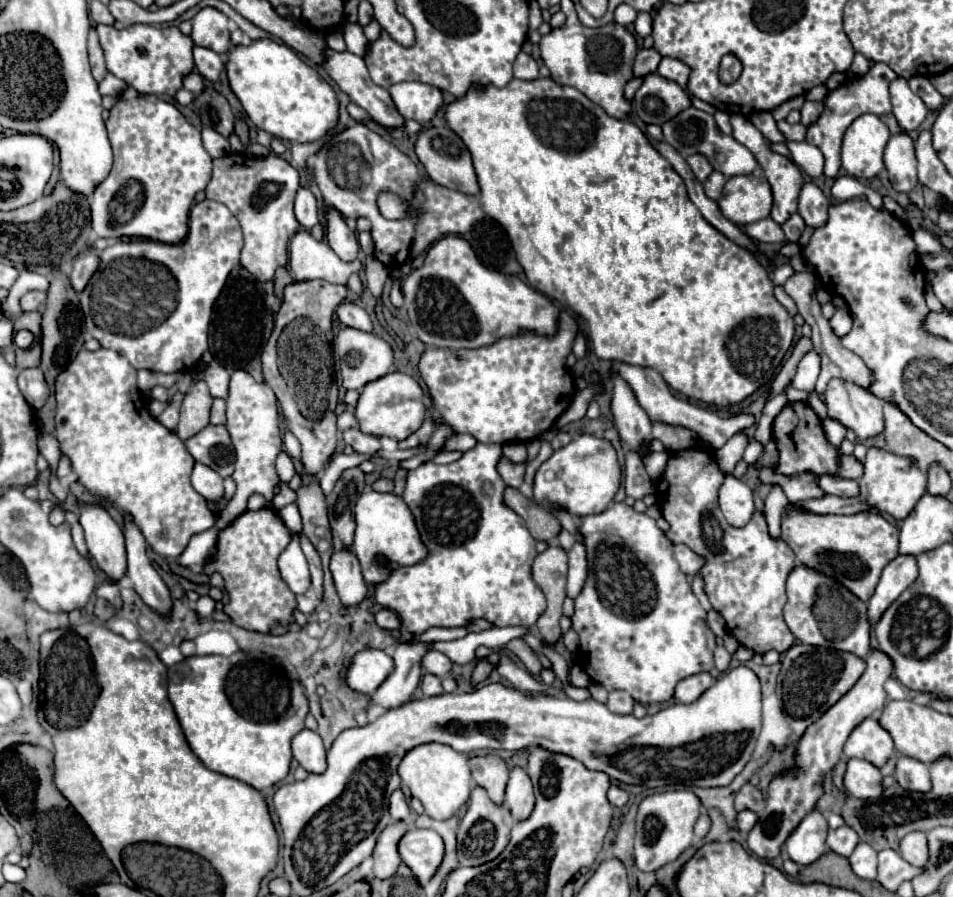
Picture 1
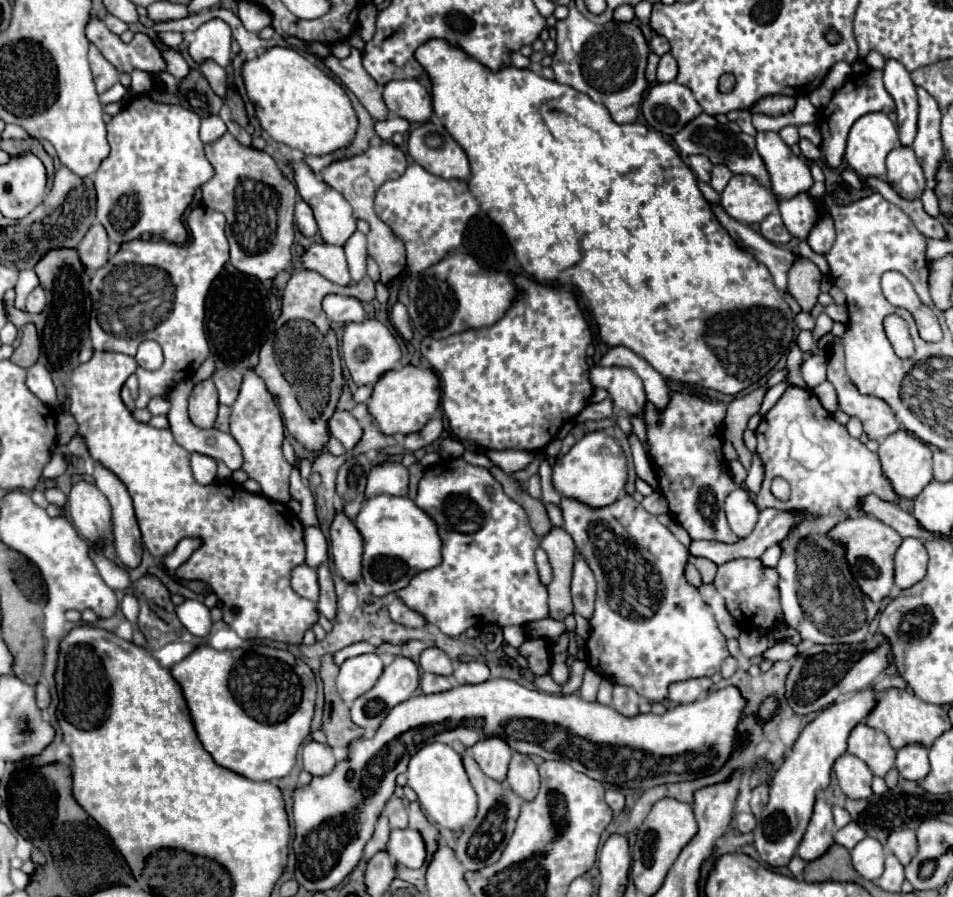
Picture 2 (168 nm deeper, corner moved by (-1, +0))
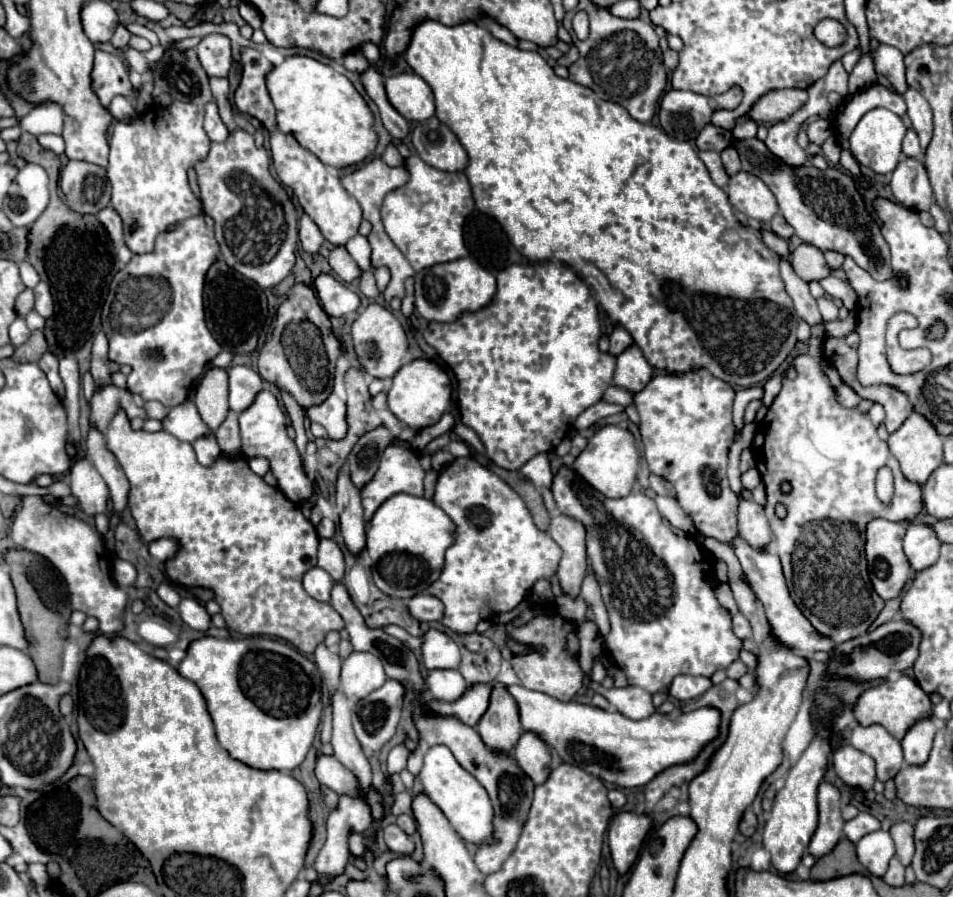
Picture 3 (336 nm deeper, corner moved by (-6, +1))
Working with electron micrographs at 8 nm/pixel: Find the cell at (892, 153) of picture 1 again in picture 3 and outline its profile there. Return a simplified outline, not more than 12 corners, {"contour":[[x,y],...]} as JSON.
{"contour":[[904,157],[892,173],[894,197],[910,211],[928,211],[934,193],[926,167]]}

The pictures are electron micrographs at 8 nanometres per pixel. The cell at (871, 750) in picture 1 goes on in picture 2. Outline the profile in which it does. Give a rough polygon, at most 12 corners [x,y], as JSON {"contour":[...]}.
{"contour":[[865,722],[853,728],[847,752],[875,776],[895,766],[889,738]]}

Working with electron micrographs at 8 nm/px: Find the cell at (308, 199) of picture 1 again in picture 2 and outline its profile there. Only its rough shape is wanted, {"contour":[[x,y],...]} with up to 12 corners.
{"contour":[[303,200],[295,206],[295,222],[301,234],[313,238],[317,222]]}

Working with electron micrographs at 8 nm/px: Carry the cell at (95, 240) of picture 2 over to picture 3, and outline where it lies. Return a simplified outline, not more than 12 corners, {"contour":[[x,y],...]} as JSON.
{"contour":[[112,205],[98,213],[110,239],[122,239],[122,219]]}

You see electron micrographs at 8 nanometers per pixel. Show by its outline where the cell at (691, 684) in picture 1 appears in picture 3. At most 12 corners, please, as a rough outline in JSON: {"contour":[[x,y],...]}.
{"contour":[[678,675],[668,693],[678,701],[700,697],[708,677]]}

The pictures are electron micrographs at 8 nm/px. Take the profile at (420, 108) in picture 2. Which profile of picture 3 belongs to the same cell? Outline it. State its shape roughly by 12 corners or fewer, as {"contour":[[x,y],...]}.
{"contour":[[416,73],[384,81],[388,101],[408,121],[434,115],[434,95]]}

